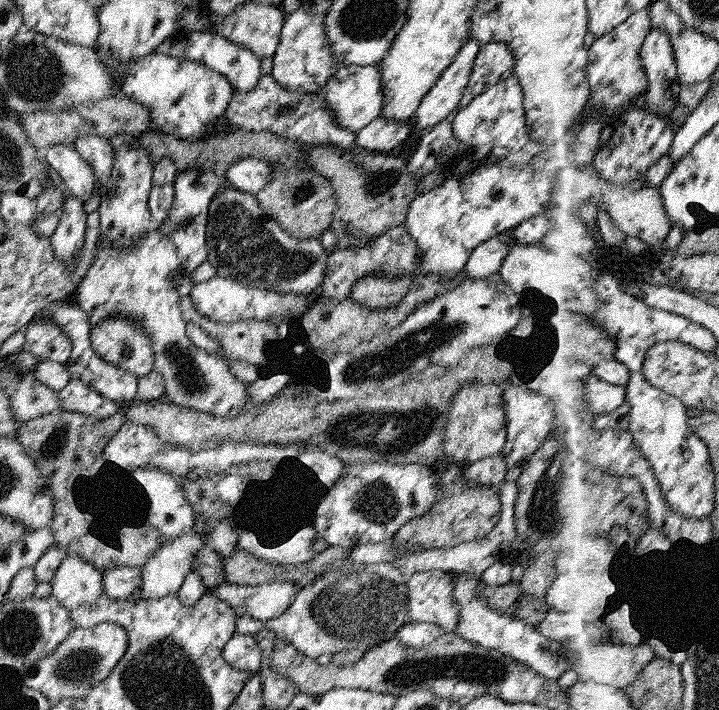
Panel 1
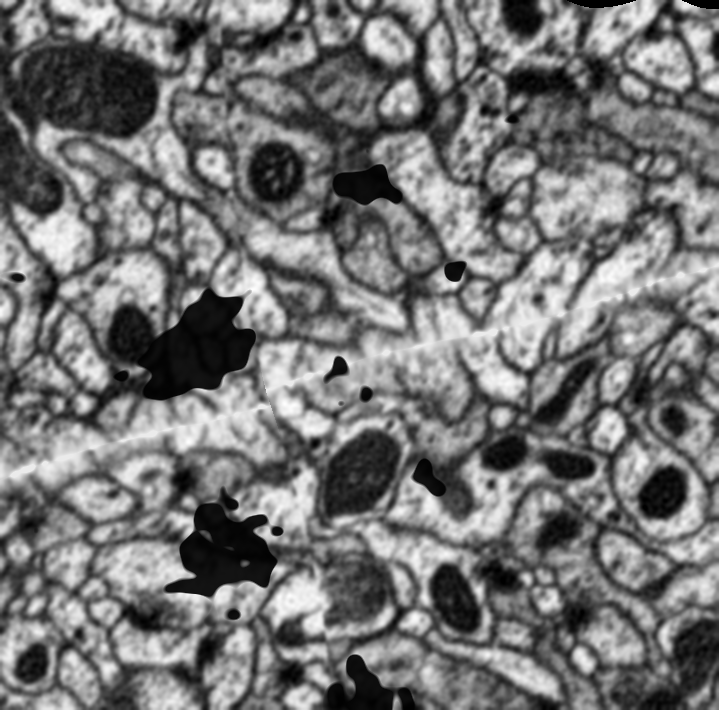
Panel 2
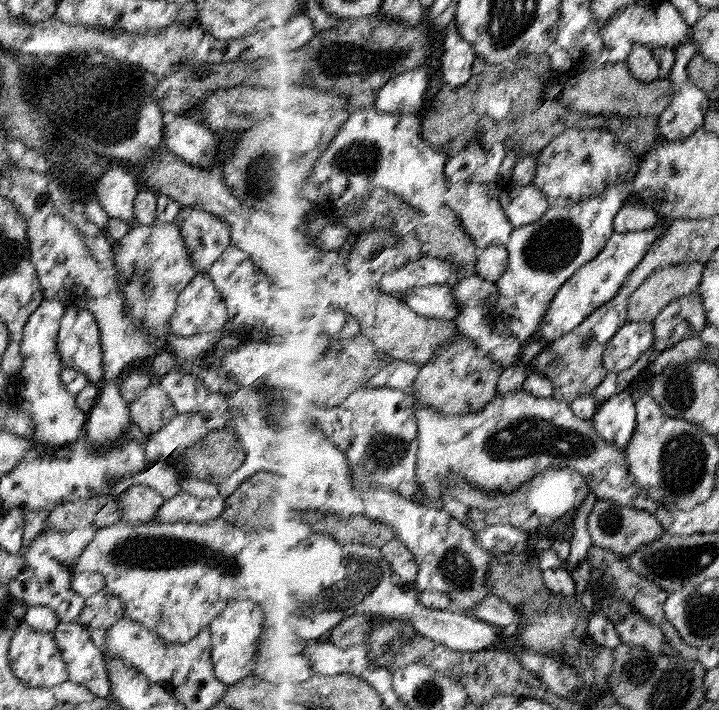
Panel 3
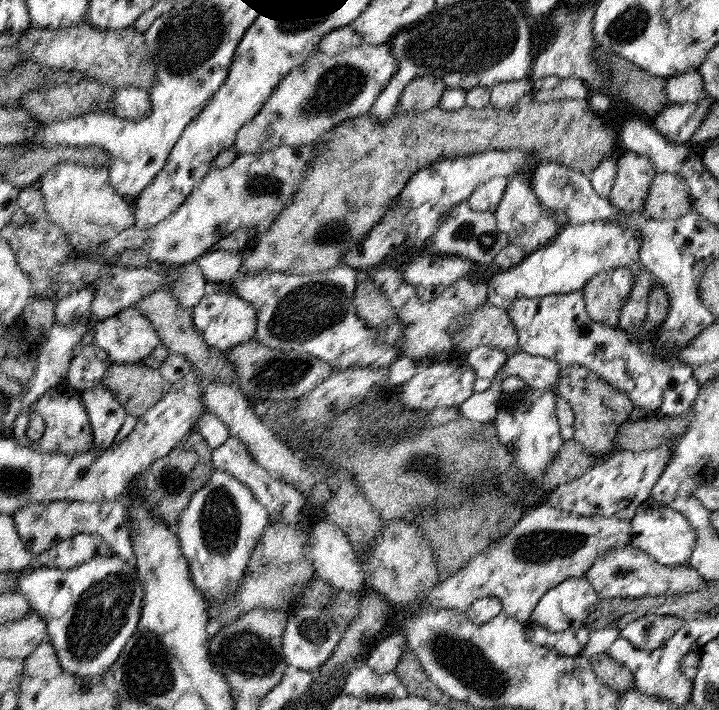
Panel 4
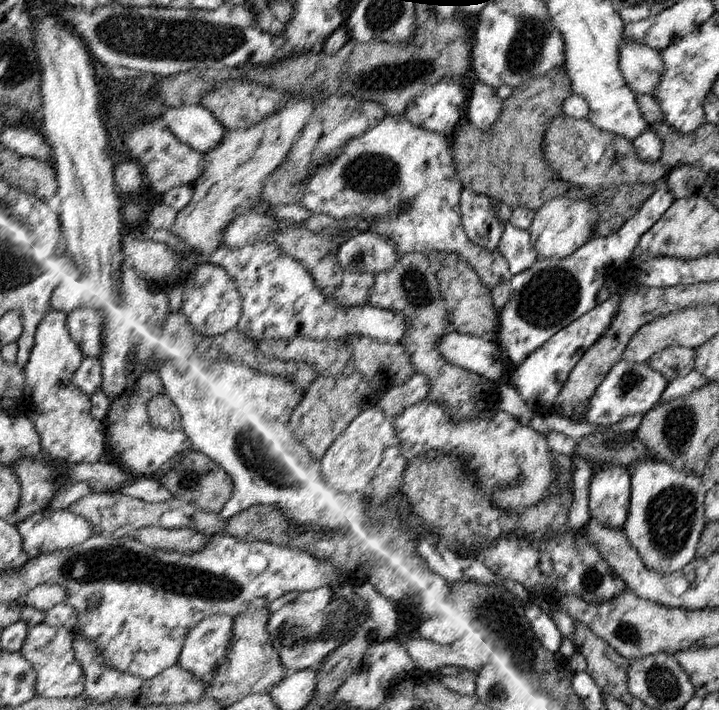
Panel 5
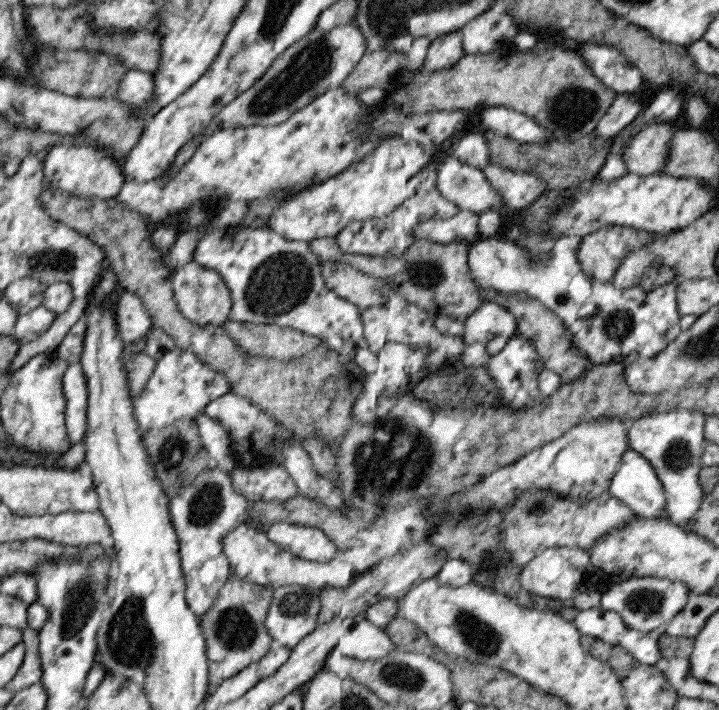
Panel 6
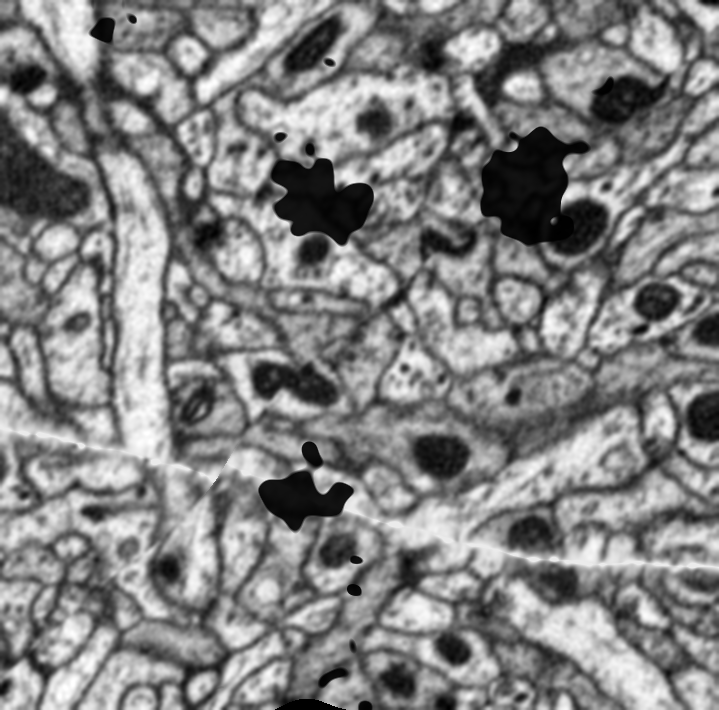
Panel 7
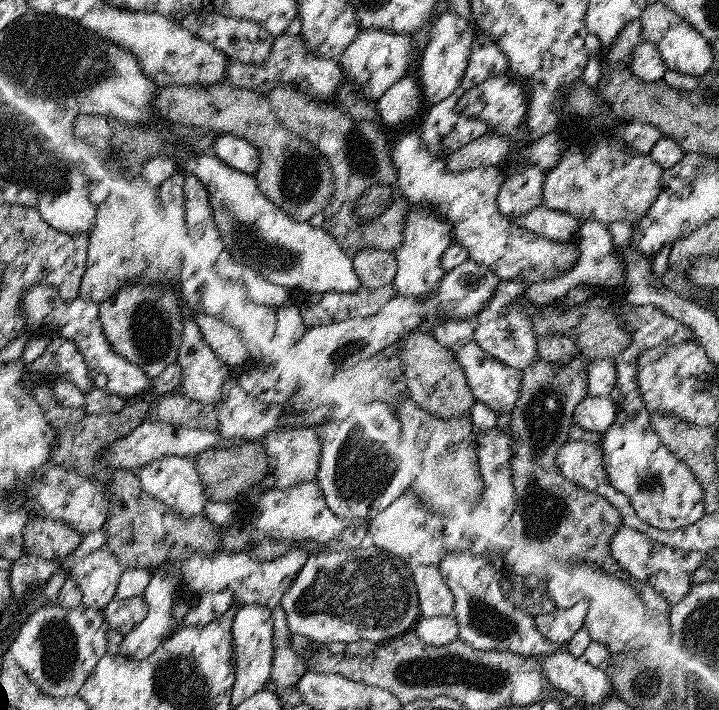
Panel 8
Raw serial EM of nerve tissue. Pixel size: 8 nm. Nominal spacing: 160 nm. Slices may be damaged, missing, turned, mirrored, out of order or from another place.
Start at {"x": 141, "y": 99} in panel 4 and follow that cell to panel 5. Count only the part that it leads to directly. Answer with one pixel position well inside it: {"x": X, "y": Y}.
{"x": 194, "y": 125}

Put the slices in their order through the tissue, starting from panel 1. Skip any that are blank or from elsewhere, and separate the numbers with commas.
1, 8, 2, 3, 5, 7, 6, 4

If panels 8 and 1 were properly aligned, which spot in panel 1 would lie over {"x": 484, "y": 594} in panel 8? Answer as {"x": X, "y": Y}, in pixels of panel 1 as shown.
{"x": 472, "y": 594}

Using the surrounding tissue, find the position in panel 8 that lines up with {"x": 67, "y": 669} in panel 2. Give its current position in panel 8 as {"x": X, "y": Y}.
{"x": 93, "y": 675}

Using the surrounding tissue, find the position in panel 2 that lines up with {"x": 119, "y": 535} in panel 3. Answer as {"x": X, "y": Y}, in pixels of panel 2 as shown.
{"x": 109, "y": 544}

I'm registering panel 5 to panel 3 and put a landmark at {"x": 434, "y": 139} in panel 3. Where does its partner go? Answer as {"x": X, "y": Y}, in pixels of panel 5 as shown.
{"x": 457, "y": 164}

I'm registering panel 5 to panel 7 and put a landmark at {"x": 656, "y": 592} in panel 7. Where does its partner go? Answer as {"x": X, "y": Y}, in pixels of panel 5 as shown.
{"x": 606, "y": 683}

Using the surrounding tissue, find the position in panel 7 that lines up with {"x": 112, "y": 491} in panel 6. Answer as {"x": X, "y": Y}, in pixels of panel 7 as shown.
{"x": 132, "y": 443}

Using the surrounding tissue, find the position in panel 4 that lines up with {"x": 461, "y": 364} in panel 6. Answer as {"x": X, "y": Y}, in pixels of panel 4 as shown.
{"x": 490, "y": 401}

